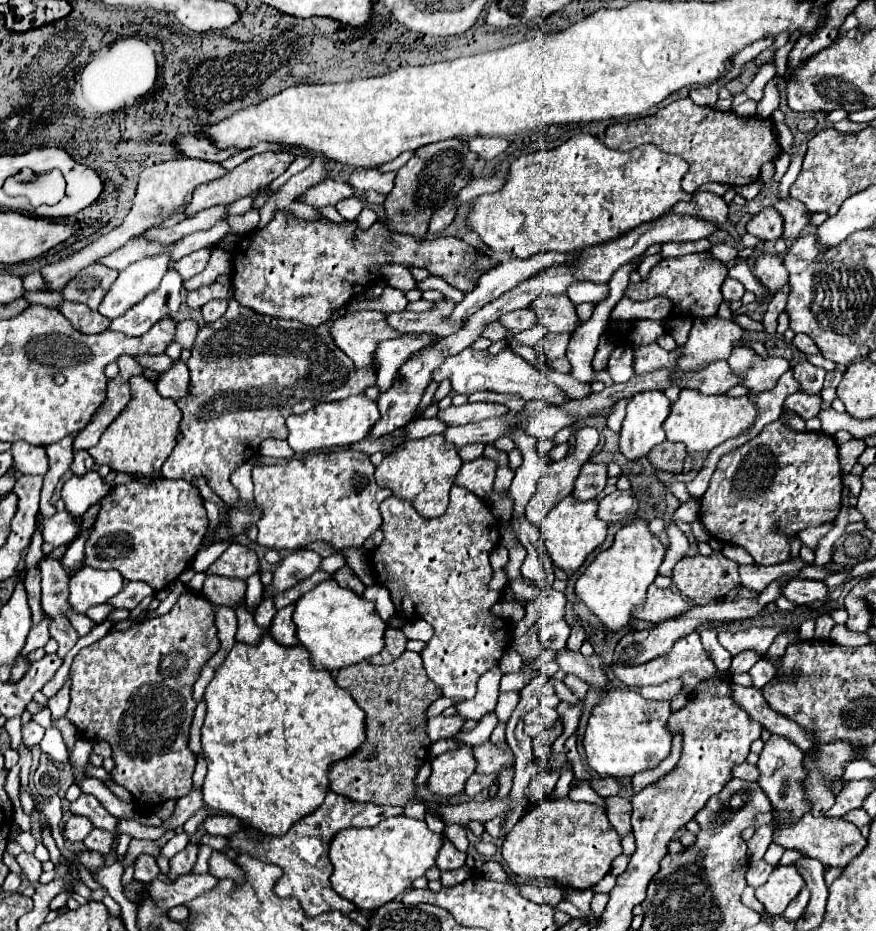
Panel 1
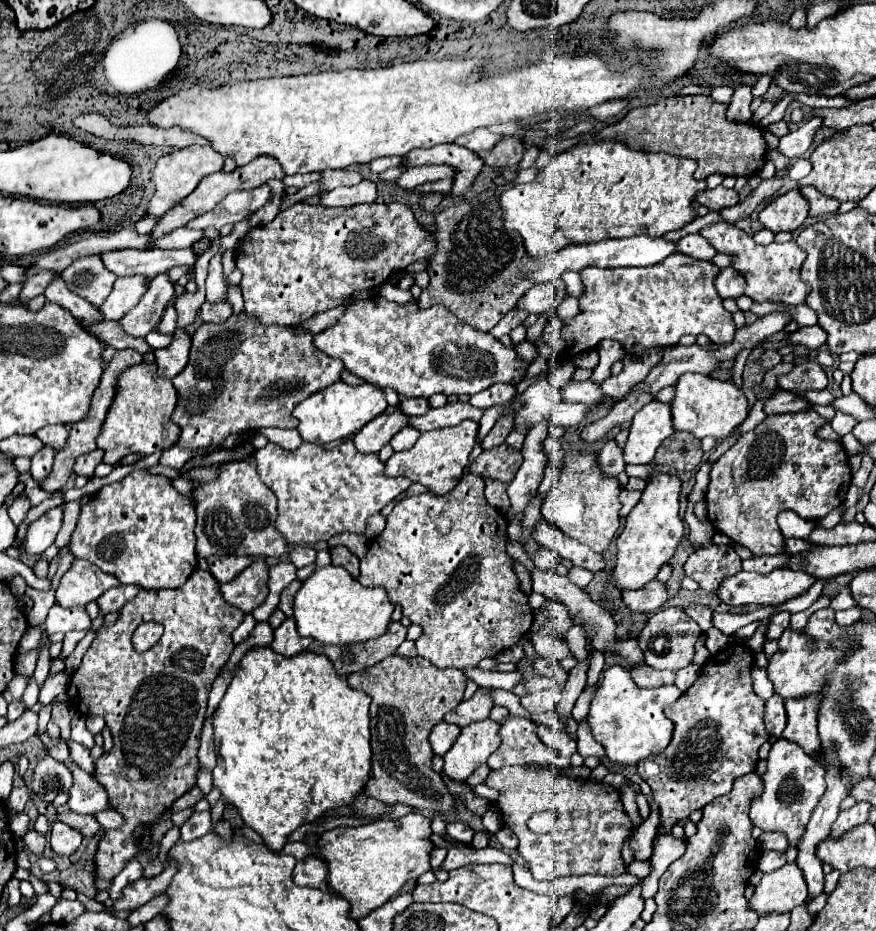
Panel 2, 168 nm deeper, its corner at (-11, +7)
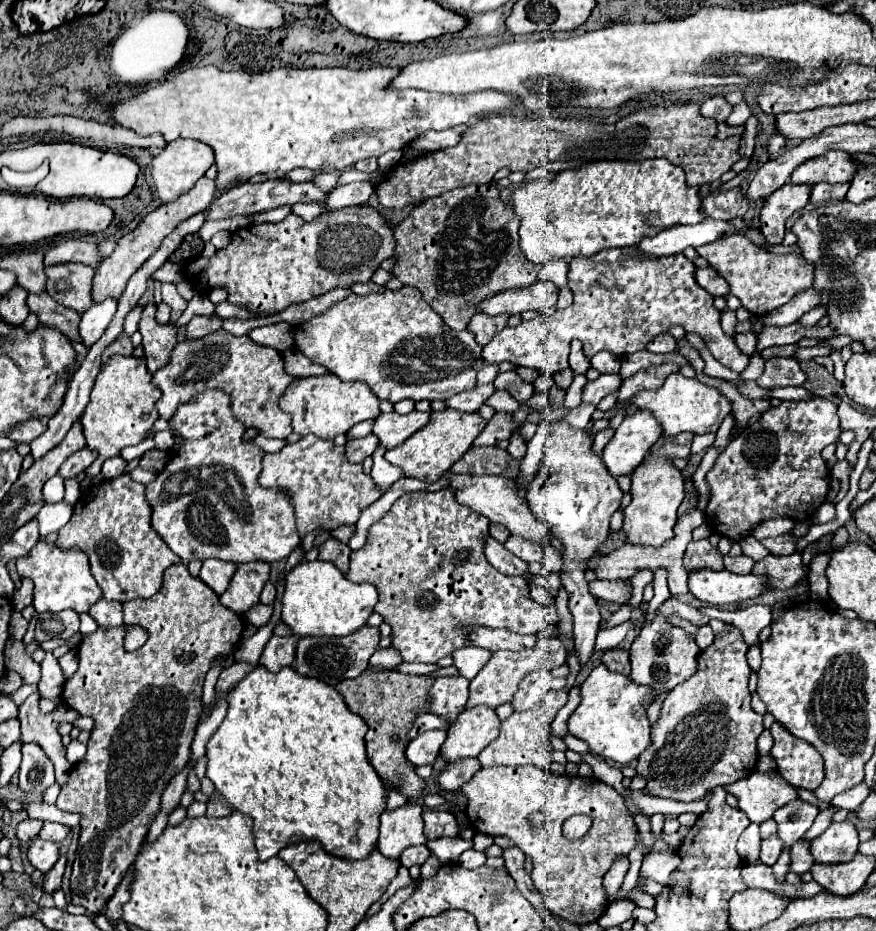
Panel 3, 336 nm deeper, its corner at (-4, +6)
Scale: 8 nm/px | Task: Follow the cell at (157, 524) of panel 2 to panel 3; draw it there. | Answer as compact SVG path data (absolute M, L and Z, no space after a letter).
M130 475L104 479L84 489L74 505L72 519L58 531L56 545L82 549L90 559L92 575L102 589L102 597L120 603L134 597L152 597L162 587L164 569L180 563L180 557L152 529L152 507L146 499L146 485L132 481Z

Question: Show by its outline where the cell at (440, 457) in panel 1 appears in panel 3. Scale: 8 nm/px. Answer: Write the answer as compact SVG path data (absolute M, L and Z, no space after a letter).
M446 409L446 411L432 411L432 421L416 431L408 441L392 447L384 459L404 471L406 477L414 477L426 483L436 483L450 467L462 457L464 451L470 449L472 441L484 431L486 421L478 413L462 413L456 409Z

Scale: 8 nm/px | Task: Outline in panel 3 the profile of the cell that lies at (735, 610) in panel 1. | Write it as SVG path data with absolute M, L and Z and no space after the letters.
M658 615L652 621L644 623L640 635L634 639L630 647L630 663L632 663L630 679L640 685L654 687L656 693L670 691L672 687L694 675L698 653L700 649L696 647L694 637L690 637L684 629L674 627L666 617Z

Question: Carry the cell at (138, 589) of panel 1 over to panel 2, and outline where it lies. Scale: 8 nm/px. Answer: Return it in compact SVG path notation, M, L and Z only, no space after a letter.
M129 584L129 586L115 586L109 592L105 592L103 596L99 596L99 600L97 600L97 604L99 604L99 616L92 620L89 630L94 631L99 629L109 612L117 612L119 608L123 608L123 604L127 604L127 600L135 598L139 592L141 592L139 588L135 588L133 584Z

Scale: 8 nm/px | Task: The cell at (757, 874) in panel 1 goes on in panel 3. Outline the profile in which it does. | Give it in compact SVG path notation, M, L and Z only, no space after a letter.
M772 835L768 839L762 841L762 853L760 853L760 861L764 865L774 865L774 861L778 861L782 853L782 841L778 839L778 835Z

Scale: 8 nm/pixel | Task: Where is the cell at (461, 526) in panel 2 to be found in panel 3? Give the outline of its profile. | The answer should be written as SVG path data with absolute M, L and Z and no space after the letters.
M442 489L442 491L436 491L436 493L426 493L426 491L416 491L416 493L408 493L408 495L402 495L394 505L392 509L376 523L370 527L370 533L368 533L368 541L362 549L358 551L352 551L350 555L350 571L346 573L346 579L348 581L368 581L372 585L376 585L378 593L380 593L380 599L378 599L378 605L374 607L376 613L380 613L384 617L386 623L392 625L392 645L402 653L402 659L408 661L408 663L438 663L442 657L450 657L454 651L458 649L464 649L464 647L470 647L472 641L468 641L468 629L474 629L474 627L490 627L490 629L508 629L512 633L520 633L520 635L526 635L526 633L538 633L540 629L544 629L546 625L546 619L552 617L554 621L558 621L558 615L556 615L556 609L546 609L542 605L538 605L532 597L530 597L530 587L528 583L522 579L522 577L506 577L502 575L498 569L492 569L492 565L488 563L488 559L484 557L484 541L488 539L488 519L486 517L480 517L480 513L472 511L470 507L466 505L460 505L456 501L456 493L454 489Z

